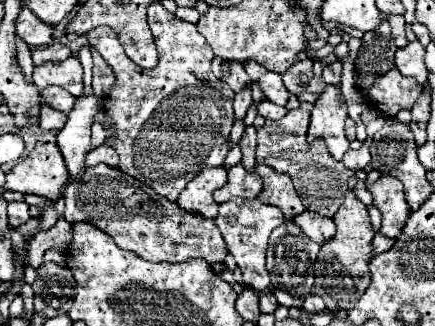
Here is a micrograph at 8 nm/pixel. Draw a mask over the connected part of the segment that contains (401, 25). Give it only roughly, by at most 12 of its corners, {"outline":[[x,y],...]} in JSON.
{"outline":[[389,16],[391,34],[397,48],[407,46],[405,18]]}

